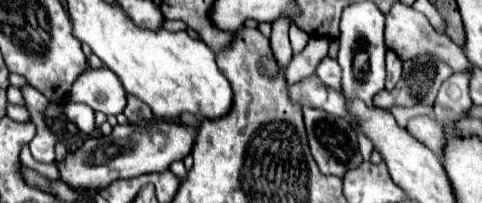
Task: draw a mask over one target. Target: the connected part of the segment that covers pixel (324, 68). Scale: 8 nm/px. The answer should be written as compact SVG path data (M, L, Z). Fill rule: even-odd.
M325 57L325 59L317 65L315 75L317 75L325 85L329 85L329 87L333 87L333 89L339 91L339 83L341 83L341 67L339 67L339 63L337 63L335 59Z

